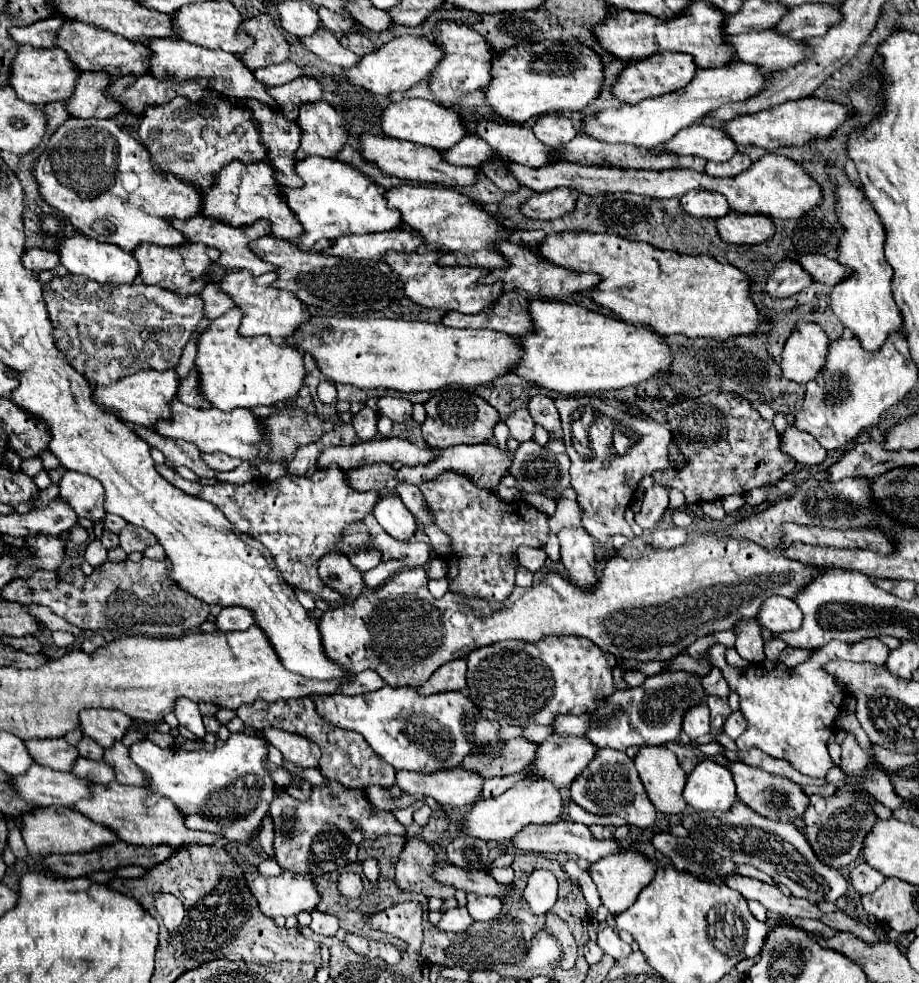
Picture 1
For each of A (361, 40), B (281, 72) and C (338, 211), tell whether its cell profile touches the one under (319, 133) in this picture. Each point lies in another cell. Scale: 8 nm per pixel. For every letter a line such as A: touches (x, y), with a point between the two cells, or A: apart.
A: apart
B: apart
C: touches (318, 155)

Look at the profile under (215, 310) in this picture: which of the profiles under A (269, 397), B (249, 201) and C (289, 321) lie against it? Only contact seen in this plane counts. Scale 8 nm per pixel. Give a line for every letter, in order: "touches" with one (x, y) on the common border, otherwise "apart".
A: touches (223, 313)
B: apart
C: touches (226, 293)

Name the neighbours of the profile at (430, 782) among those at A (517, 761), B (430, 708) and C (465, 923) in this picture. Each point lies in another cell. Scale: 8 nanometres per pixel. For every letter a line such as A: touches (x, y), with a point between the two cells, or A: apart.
A: touches (473, 770)
B: touches (429, 773)
C: apart

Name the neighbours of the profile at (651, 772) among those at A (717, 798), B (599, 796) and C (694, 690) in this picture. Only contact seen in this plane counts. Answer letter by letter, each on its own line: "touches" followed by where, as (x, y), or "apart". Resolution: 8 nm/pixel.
A: touches (683, 791)
B: touches (644, 788)
C: touches (651, 745)

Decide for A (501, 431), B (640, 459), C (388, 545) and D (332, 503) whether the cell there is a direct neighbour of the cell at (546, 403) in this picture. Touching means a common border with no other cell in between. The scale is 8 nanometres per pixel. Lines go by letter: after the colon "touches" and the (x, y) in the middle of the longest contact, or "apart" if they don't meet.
A: apart
B: touches (558, 413)
C: apart
D: apart

